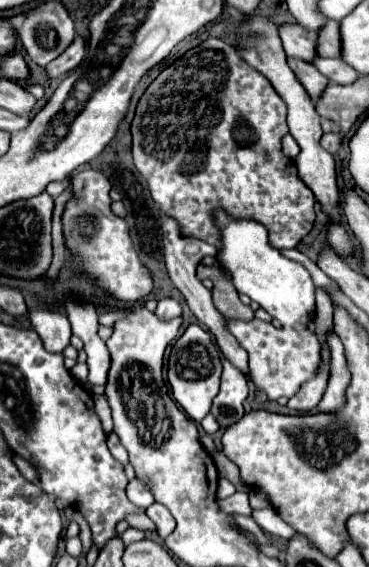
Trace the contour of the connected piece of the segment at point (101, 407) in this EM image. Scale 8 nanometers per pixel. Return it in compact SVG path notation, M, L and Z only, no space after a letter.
M92 395L92 399L94 399L94 411L96 411L96 415L98 415L100 421L102 421L104 433L110 435L110 431L112 431L112 419L110 419L108 401L106 401L106 397L102 397L102 395Z

